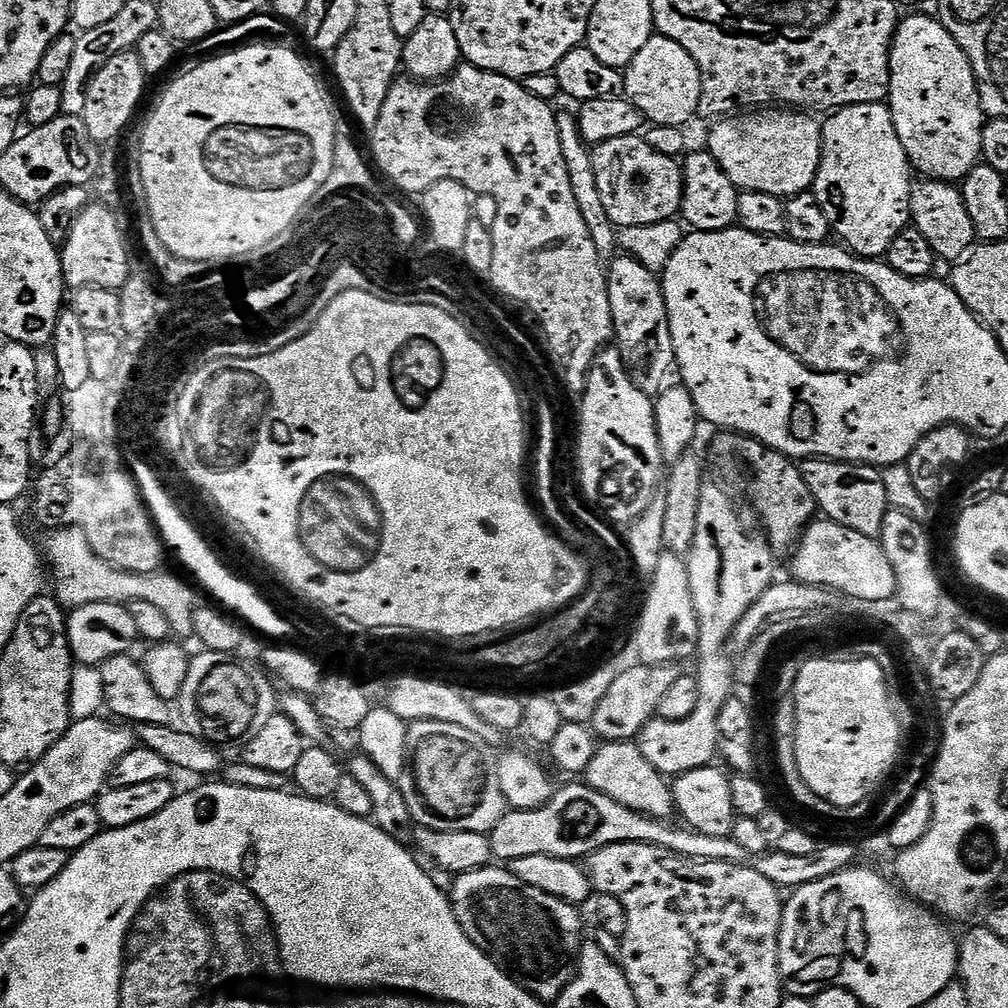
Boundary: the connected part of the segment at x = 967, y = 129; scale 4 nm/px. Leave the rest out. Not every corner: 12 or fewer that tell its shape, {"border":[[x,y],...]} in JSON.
{"border":[[905,15],[888,91],[929,180],[981,159],[976,75],[939,19]]}

